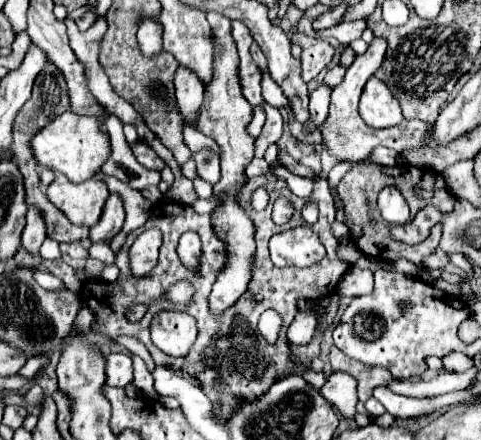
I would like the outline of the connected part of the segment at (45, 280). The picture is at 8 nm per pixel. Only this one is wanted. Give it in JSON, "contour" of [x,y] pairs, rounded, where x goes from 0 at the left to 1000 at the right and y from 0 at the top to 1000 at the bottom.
{"contour":[[[81,614],[77,645],[89,650],[94,659],[131,659],[135,655],[135,645],[119,627],[110,627],[106,618],[98,618],[98,614]]]}

